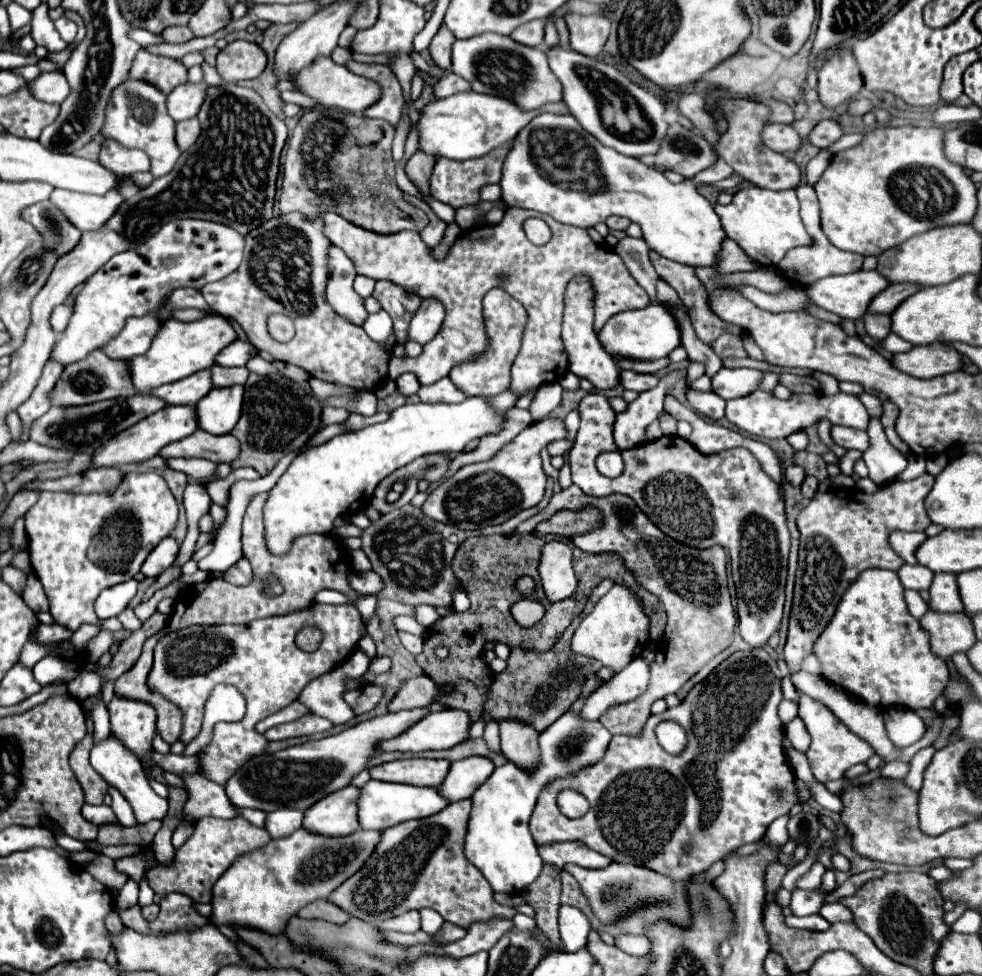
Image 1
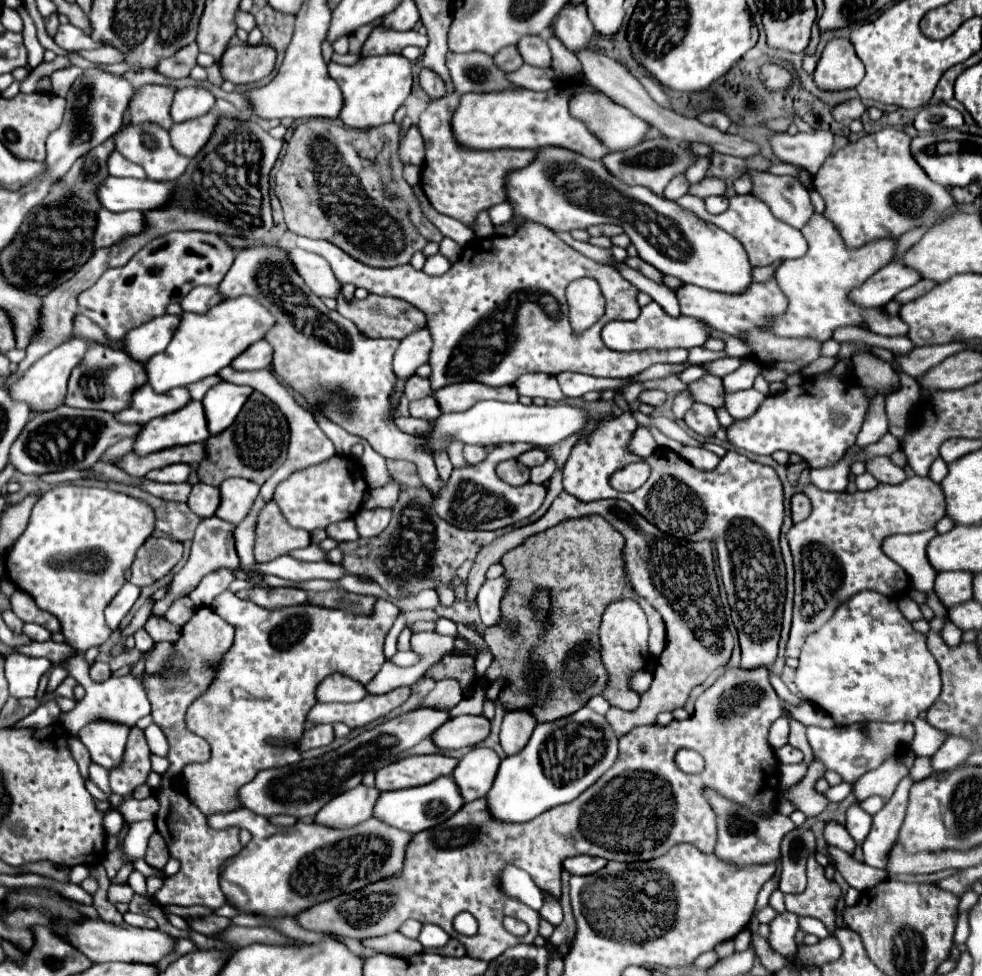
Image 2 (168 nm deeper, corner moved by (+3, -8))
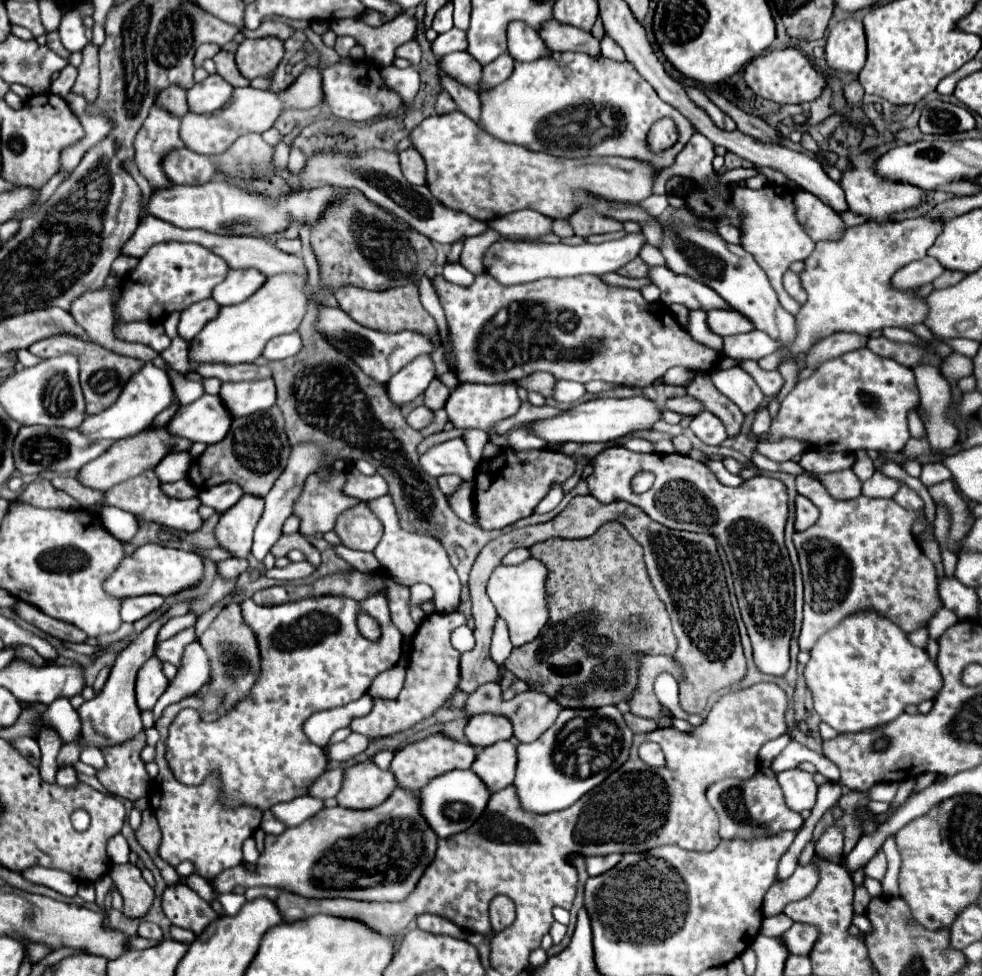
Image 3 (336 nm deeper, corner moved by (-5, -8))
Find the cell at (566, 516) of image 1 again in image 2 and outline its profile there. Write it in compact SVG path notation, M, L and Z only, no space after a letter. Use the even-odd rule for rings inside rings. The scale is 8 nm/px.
M588 516L584 520L566 520L564 524L558 524L550 530L544 530L542 534L530 536L524 544L518 548L510 550L504 554L502 564L504 564L504 576L512 580L512 588L508 588L504 600L502 600L502 614L508 616L510 620L518 622L518 634L516 636L506 636L504 630L500 628L486 628L484 640L490 646L494 654L494 662L486 670L486 680L496 680L498 676L506 678L506 686L500 692L500 702L504 710L512 708L526 708L530 710L538 722L544 720L556 720L564 718L576 710L580 710L592 696L602 694L608 674L604 670L602 658L600 658L600 638L598 638L598 628L602 614L608 604L616 600L634 600L642 606L648 618L648 628L650 628L650 654L660 656L664 646L666 646L666 630L664 630L664 620L662 616L644 600L640 598L628 578L626 578L626 566L622 560L622 550L624 550L624 536L612 528L602 516ZM548 588L550 590L550 610L548 610L548 622L542 622L536 618L536 612L532 610L532 600L536 590Z

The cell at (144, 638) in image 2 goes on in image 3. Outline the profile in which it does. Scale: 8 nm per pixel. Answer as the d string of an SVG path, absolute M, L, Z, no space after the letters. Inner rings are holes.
M188 628L176 636L172 636L170 640L164 640L164 642L158 642L156 644L156 656L158 660L162 662L172 662L174 666L180 664L180 658L182 658L182 650L186 644L190 644L194 640L194 628Z

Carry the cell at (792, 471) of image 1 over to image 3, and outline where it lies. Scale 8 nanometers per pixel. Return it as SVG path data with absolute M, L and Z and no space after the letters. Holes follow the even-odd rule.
M810 450L810 452L802 454L802 460L798 464L808 472L828 474L828 472L838 472L838 470L852 468L854 454L852 452L846 452L846 454L824 454L824 452Z

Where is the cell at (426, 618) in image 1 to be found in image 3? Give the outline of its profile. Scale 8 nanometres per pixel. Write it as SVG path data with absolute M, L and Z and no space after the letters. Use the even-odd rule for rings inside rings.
M460 626L452 632L452 646L458 650L458 652L470 652L474 648L476 640L474 640L474 634L468 626Z

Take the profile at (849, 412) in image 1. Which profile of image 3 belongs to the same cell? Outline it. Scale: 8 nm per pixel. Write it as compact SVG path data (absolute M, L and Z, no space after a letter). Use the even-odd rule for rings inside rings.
M868 348L852 350L852 352L846 352L846 354L838 356L838 358L834 358L834 360L824 362L810 378L800 380L800 382L794 386L794 390L792 390L788 396L784 396L782 406L780 406L780 412L778 412L776 418L772 420L770 430L764 432L764 436L760 436L758 442L776 442L776 440L782 440L782 438L792 438L792 440L800 440L800 442L804 442L808 448L820 450L820 452L856 452L858 448L864 448L864 450L880 450L880 452L898 452L898 450L904 448L904 444L906 444L908 438L910 438L910 430L908 430L908 412L910 412L912 408L918 406L918 400L920 400L920 396L918 396L914 372L912 372L908 366L896 364L896 360L892 360L892 358L876 356L876 354L870 352Z

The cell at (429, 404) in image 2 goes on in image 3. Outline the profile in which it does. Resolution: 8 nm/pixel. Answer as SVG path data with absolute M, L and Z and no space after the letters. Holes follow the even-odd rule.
M418 406L418 408L414 408L414 410L406 416L406 422L408 422L414 430L426 428L432 420L434 420L434 412L432 412L430 408L426 408L426 406Z

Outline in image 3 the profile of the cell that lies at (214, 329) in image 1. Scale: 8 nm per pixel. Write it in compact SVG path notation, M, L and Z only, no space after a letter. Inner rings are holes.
M278 274L266 278L262 288L248 300L220 308L216 320L210 320L198 336L188 342L188 374L194 374L200 364L242 364L254 362L266 342L280 334L290 334L298 328L308 308L308 286L300 276Z

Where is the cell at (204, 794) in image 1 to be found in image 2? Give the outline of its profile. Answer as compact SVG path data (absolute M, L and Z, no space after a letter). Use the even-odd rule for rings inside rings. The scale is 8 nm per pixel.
M240 808L236 812L222 812L220 816L208 816L208 824L217 830L238 826L246 828L252 834L252 840L242 848L242 852L222 864L220 888L226 900L238 910L264 916L296 916L312 904L336 898L340 894L350 894L368 884L398 876L402 872L406 846L412 840L410 832L392 828L374 816L352 828L330 828L316 822L304 824L300 820L294 826L274 826L268 822L268 818L256 816L254 812Z

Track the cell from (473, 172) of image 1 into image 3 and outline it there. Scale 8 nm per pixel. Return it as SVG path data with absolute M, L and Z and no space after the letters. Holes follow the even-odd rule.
M448 112L444 116L430 116L426 120L422 120L414 130L412 130L412 144L414 148L418 148L418 152L422 154L422 158L426 160L426 184L432 192L432 196L436 196L436 200L440 200L446 208L454 208L460 212L466 212L468 216L472 216L474 220L482 220L488 222L488 216L500 218L506 216L510 212L516 210L524 210L524 208L532 208L548 218L568 218L574 212L576 200L574 200L574 190L582 188L588 190L592 194L598 194L606 200L614 200L614 202L640 202L648 196L652 196L652 186L656 182L658 170L648 164L646 160L632 160L632 158L596 158L596 156L588 156L588 158L556 158L548 152L532 152L524 146L516 146L516 144L506 144L500 142L492 136L488 136L474 120L468 120L468 116L464 116L462 112Z

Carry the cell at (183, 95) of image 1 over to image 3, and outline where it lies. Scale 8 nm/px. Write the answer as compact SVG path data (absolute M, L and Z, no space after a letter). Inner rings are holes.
M212 74L188 90L188 110L194 114L210 114L220 110L230 96L232 86L222 76Z

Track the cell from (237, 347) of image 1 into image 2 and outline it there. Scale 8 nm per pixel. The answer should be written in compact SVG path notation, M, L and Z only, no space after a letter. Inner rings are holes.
M258 340L256 344L252 344L252 348L248 348L248 352L244 352L244 356L236 358L236 364L232 364L232 368L256 370L268 368L270 362L272 362L272 346L266 340Z

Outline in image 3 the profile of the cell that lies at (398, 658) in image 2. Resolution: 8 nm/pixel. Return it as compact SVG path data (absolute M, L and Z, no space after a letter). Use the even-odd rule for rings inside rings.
M402 658L396 666L392 666L386 672L382 672L380 676L376 676L376 680L370 686L368 694L372 698L394 698L402 690L402 686L404 686L406 670L408 670L408 660Z

